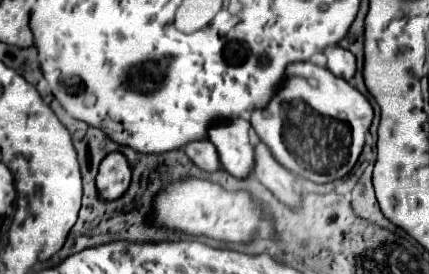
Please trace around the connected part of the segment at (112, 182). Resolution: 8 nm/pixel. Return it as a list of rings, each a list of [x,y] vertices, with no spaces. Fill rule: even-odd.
[[[120,152],[108,154],[96,176],[96,188],[100,200],[116,200],[130,186],[130,166]]]

